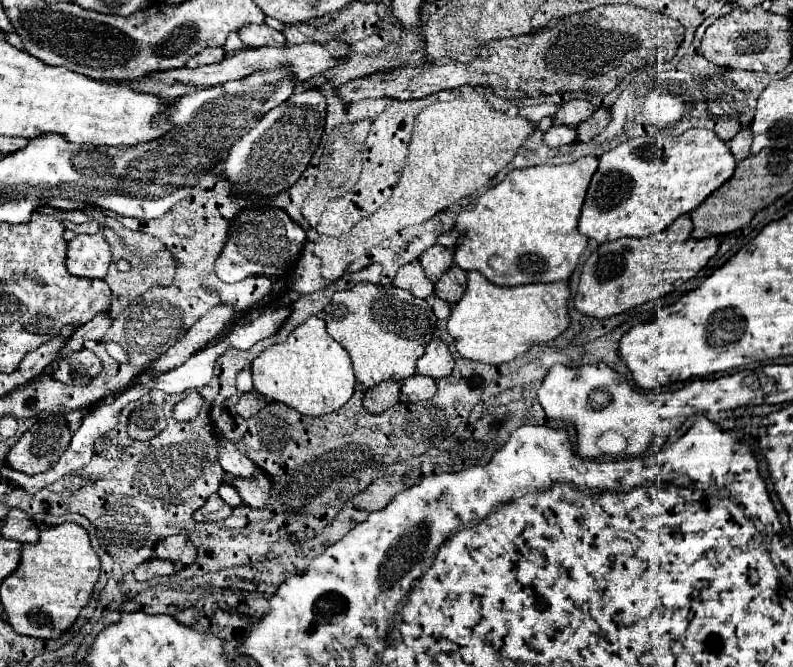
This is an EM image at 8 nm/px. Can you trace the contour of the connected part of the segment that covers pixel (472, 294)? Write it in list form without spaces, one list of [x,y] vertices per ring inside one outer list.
[[[469,271],[467,289],[463,299],[451,309],[447,331],[455,339],[455,347],[461,357],[479,363],[501,365],[517,355],[523,355],[529,351],[529,347],[561,335],[569,325],[567,301],[569,285],[565,281],[499,287],[489,283],[479,271]]]

